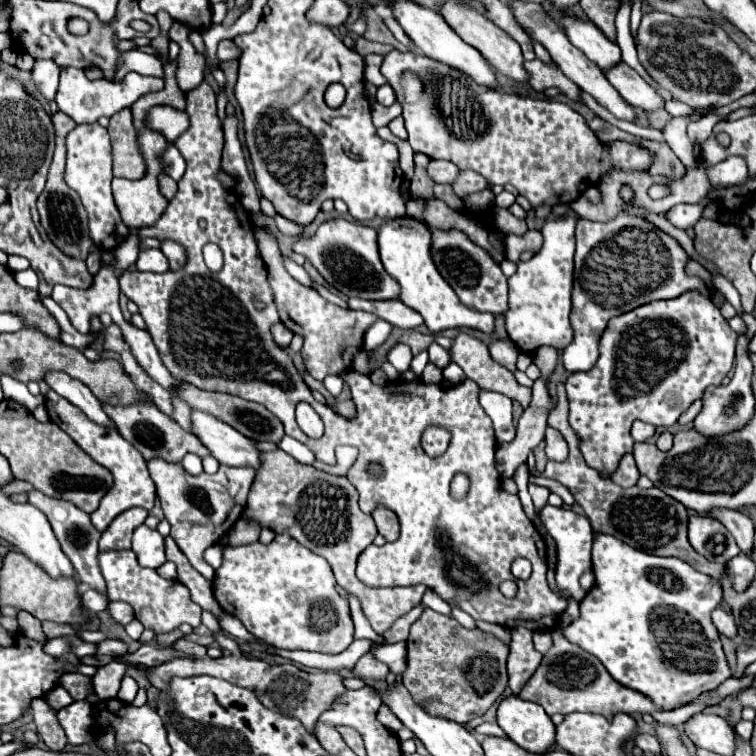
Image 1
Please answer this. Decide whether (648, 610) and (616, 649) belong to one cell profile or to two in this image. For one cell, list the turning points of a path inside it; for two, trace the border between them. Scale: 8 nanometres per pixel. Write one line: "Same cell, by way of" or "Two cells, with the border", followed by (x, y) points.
Same cell, by way of (615, 635)

